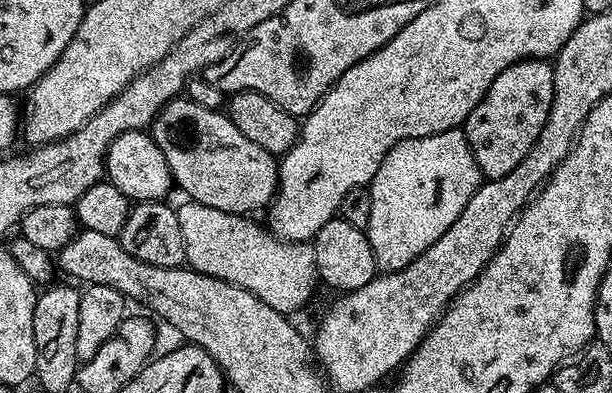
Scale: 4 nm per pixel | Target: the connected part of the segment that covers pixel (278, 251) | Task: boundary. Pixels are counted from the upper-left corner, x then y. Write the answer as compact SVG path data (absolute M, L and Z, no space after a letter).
M189 200L183 203L177 212L189 269L236 284L264 300L268 308L287 316L294 316L301 306L309 304L314 285L320 282L310 242L284 242L263 223L261 226L245 214L220 212L220 208Z

